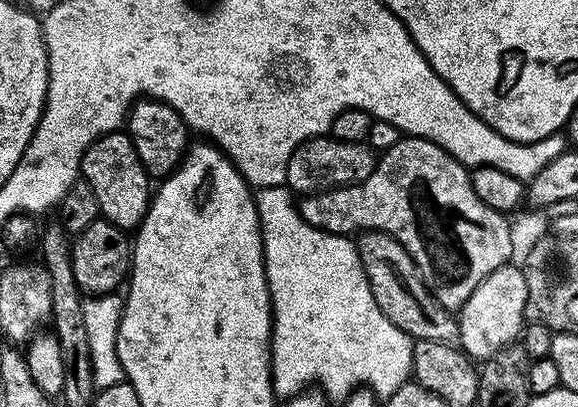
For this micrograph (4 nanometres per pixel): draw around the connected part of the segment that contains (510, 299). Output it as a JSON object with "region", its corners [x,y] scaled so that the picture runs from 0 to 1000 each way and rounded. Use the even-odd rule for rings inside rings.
{"region":[[[879,646],[860,656],[853,676],[825,695],[825,715],[811,725],[799,754],[791,762],[794,791],[792,845],[817,882],[841,882],[877,848],[893,845],[908,806],[912,764],[912,708],[908,676],[896,649]]]}

